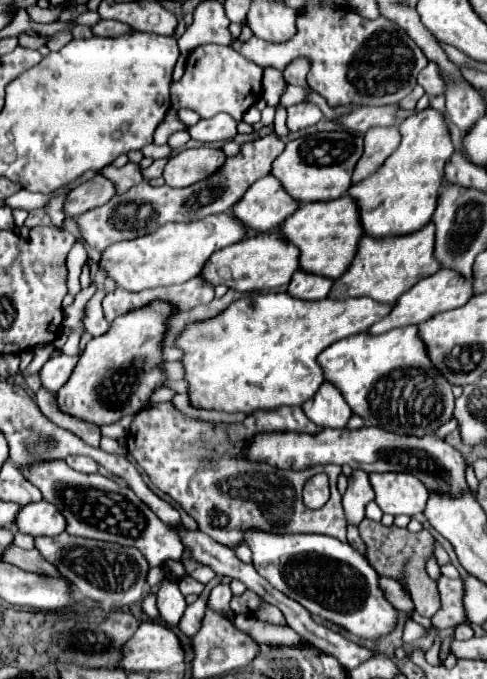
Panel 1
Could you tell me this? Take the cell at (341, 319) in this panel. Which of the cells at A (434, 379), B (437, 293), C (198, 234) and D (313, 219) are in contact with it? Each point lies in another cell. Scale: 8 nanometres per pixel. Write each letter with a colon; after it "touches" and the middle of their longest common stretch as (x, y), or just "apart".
A: touches (332, 344)
B: touches (383, 317)
C: apart
D: apart

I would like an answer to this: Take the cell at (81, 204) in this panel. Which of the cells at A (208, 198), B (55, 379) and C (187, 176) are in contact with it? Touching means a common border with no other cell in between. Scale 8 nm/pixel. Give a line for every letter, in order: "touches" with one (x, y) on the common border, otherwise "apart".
A: touches (94, 208)
B: apart
C: apart

